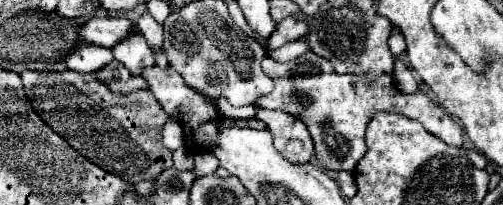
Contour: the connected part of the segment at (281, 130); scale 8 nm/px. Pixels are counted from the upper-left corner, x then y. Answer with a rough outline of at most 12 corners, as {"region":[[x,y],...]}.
{"region":[[257,109],[289,163],[309,163],[313,141],[303,121]]}

